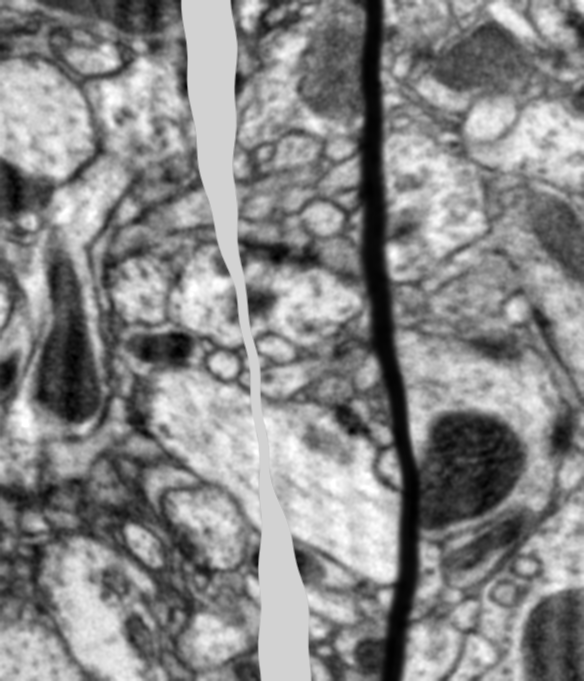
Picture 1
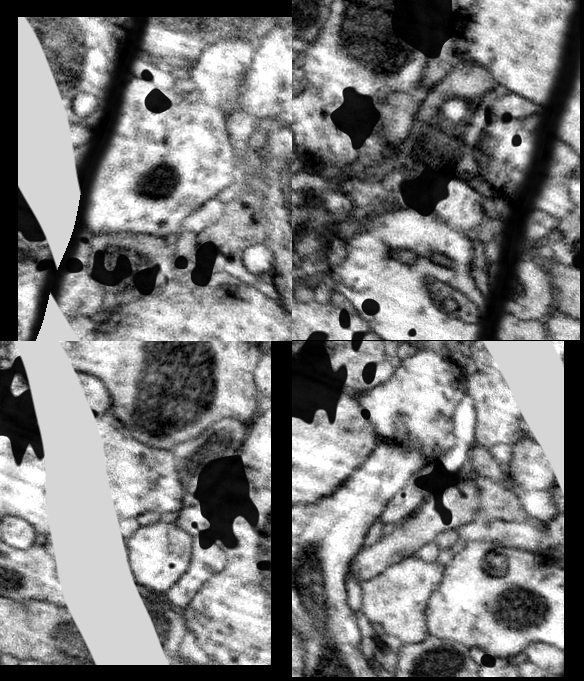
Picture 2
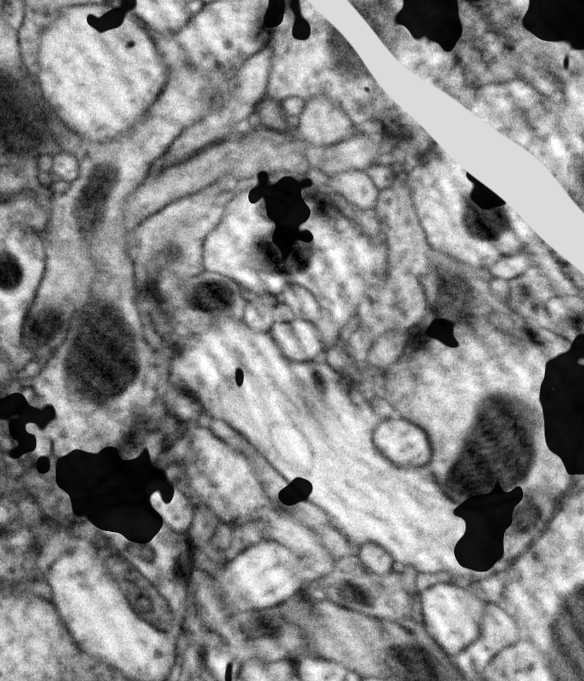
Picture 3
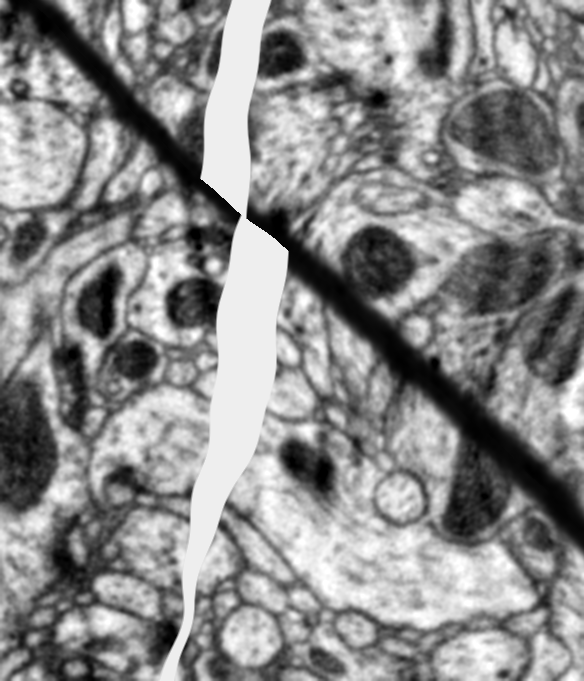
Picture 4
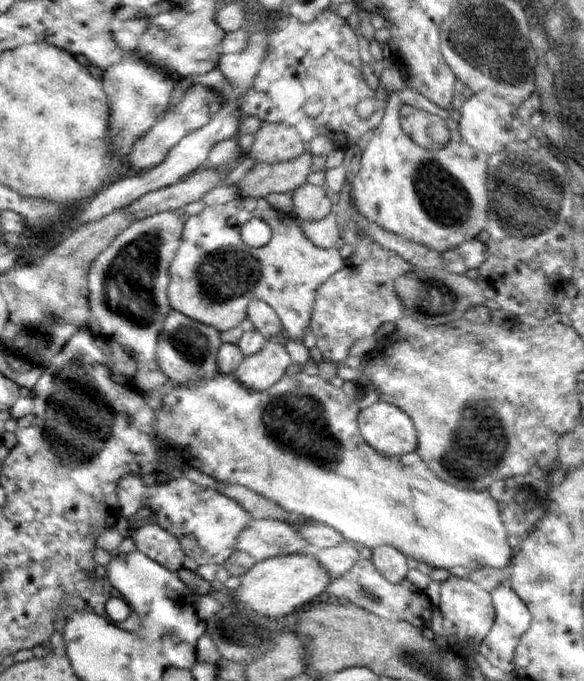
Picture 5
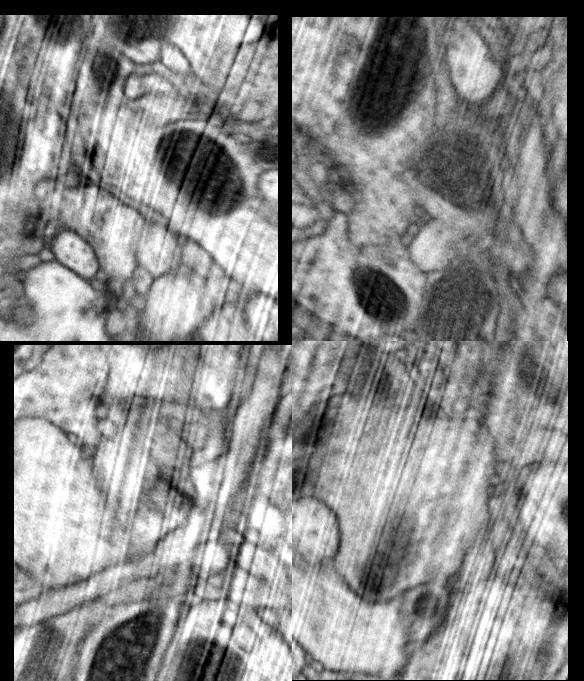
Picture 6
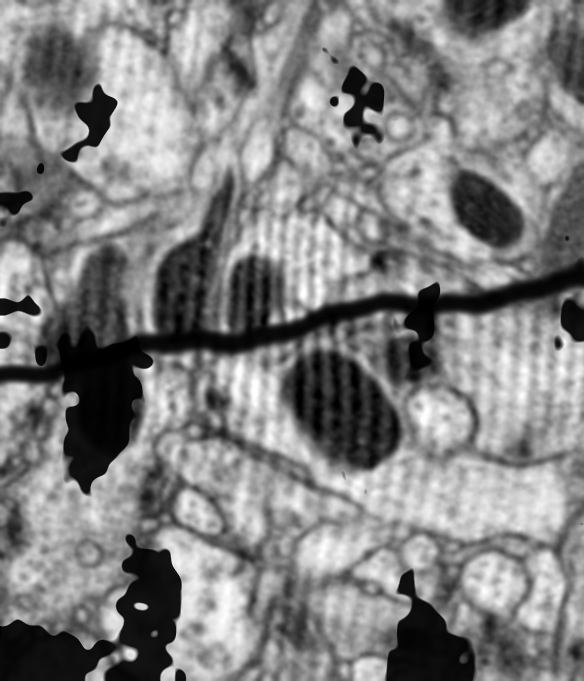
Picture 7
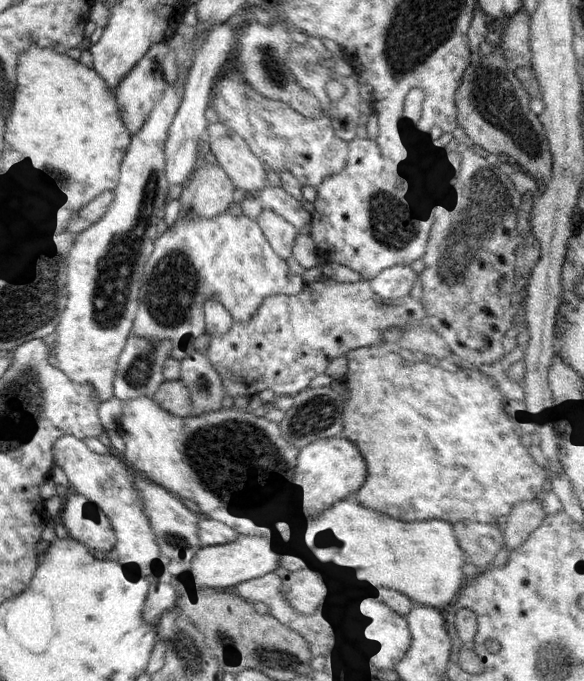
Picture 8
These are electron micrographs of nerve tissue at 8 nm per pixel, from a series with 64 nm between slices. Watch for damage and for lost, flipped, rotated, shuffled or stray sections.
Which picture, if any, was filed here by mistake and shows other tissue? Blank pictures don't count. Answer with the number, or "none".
none

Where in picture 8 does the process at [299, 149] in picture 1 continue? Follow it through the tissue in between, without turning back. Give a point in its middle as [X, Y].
[244, 169]

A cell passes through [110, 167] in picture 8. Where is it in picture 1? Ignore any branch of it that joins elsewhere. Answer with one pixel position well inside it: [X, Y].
[34, 116]

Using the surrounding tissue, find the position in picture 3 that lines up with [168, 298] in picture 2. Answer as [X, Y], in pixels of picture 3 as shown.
[474, 330]

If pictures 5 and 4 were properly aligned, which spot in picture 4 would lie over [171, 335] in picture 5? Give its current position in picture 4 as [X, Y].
[124, 357]

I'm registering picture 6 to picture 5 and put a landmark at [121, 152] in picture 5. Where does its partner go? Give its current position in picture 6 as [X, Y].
[113, 538]

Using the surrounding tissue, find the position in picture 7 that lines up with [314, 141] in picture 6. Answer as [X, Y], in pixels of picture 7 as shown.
[415, 38]

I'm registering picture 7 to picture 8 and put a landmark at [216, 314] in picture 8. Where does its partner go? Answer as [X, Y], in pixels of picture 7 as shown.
[293, 310]

